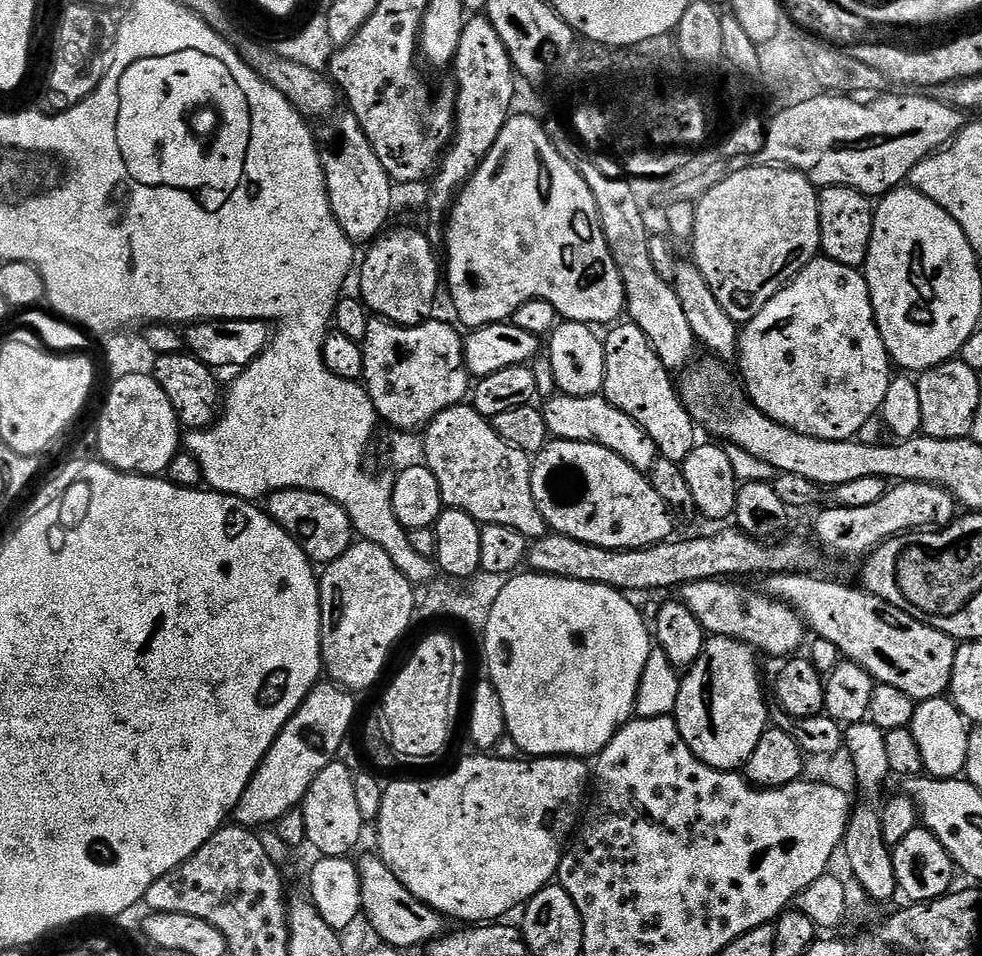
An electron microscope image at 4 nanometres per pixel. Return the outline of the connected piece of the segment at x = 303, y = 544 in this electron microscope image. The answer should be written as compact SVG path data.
M283 489L266 500L266 511L316 566L333 564L354 542L354 529L346 510L318 492L304 489Z

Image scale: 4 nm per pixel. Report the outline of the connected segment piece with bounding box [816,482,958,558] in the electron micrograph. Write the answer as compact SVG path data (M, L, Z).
M900 482L889 487L888 493L882 498L878 498L878 502L873 502L870 506L858 506L857 508L831 507L826 509L816 520L817 538L836 556L860 556L859 558L867 557L868 553L873 552L879 544L889 540L891 536L903 536L905 532L928 530L933 525L950 524L958 515L956 499L944 488L939 488L933 484L910 484L907 482Z

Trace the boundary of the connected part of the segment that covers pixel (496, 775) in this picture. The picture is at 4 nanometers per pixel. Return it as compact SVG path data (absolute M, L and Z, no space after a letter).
M472 754L468 756L449 776L440 776L437 780L396 780L384 789L382 810L374 822L376 828L376 844L378 855L384 864L392 871L394 878L414 894L416 900L421 900L441 916L462 921L465 925L487 925L499 921L507 912L519 909L536 897L538 893L557 879L560 870L560 860L564 857L566 845L577 827L586 804L586 793L590 788L590 768L583 759L565 758L563 756L546 756L543 758L519 758L520 760L499 760L496 754Z

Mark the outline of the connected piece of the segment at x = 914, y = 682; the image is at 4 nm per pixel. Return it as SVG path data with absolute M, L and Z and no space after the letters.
M769 575L767 591L791 604L817 637L832 642L843 659L862 665L877 684L894 686L917 702L935 700L949 691L958 647L951 636L910 618L910 614L898 610L898 606L869 596L859 587L847 588L844 584L815 580L808 575Z

